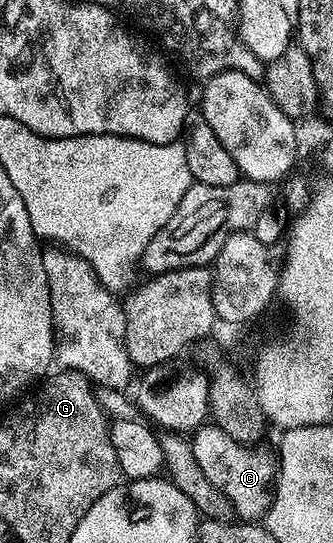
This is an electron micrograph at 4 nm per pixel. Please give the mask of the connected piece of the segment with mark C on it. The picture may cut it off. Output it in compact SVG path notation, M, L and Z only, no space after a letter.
M207 423L193 434L190 441L192 454L196 457L201 471L204 471L208 483L222 491L232 503L237 516L243 522L254 523L265 518L274 500L276 484L276 461L266 453L254 453L253 448L246 448L233 441L214 423Z

